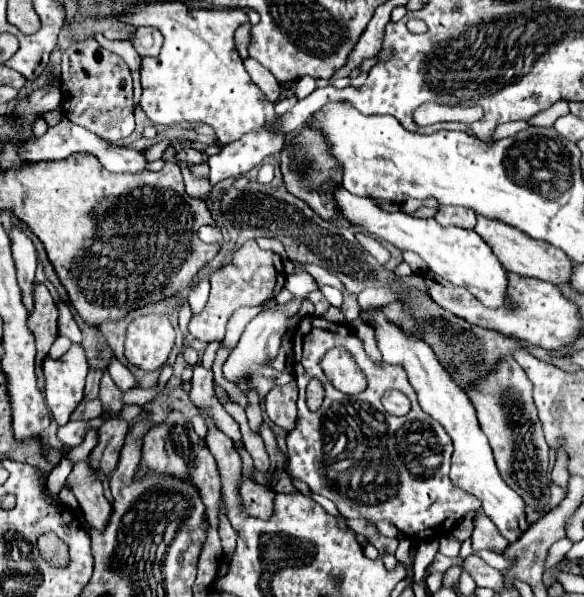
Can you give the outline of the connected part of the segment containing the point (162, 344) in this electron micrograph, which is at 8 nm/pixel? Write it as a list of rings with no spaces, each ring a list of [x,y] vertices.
[[[149,314],[131,320],[127,342],[125,342],[125,358],[131,366],[155,372],[167,364],[167,358],[175,344],[175,328],[167,316]]]

